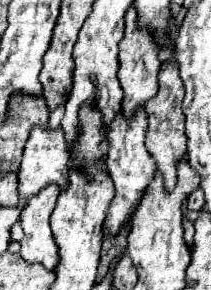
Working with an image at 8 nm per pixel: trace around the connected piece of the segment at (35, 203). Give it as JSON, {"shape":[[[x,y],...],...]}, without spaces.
{"shape":[[[45,187],[21,211],[21,227],[25,237],[21,239],[19,253],[27,263],[41,263],[49,271],[55,271],[59,265],[59,247],[49,225],[57,197],[59,189]]]}

